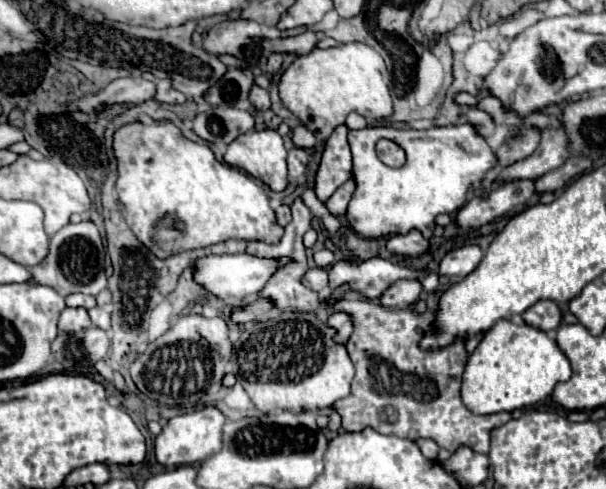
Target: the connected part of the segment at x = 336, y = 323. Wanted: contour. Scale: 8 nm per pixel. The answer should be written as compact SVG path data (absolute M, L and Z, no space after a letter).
M337 312L337 314L331 314L331 316L329 316L327 324L329 324L331 328L335 328L335 332L337 332L337 340L341 340L343 344L347 344L349 336L351 336L351 332L353 332L351 318L349 318L347 314L343 314L343 312Z

